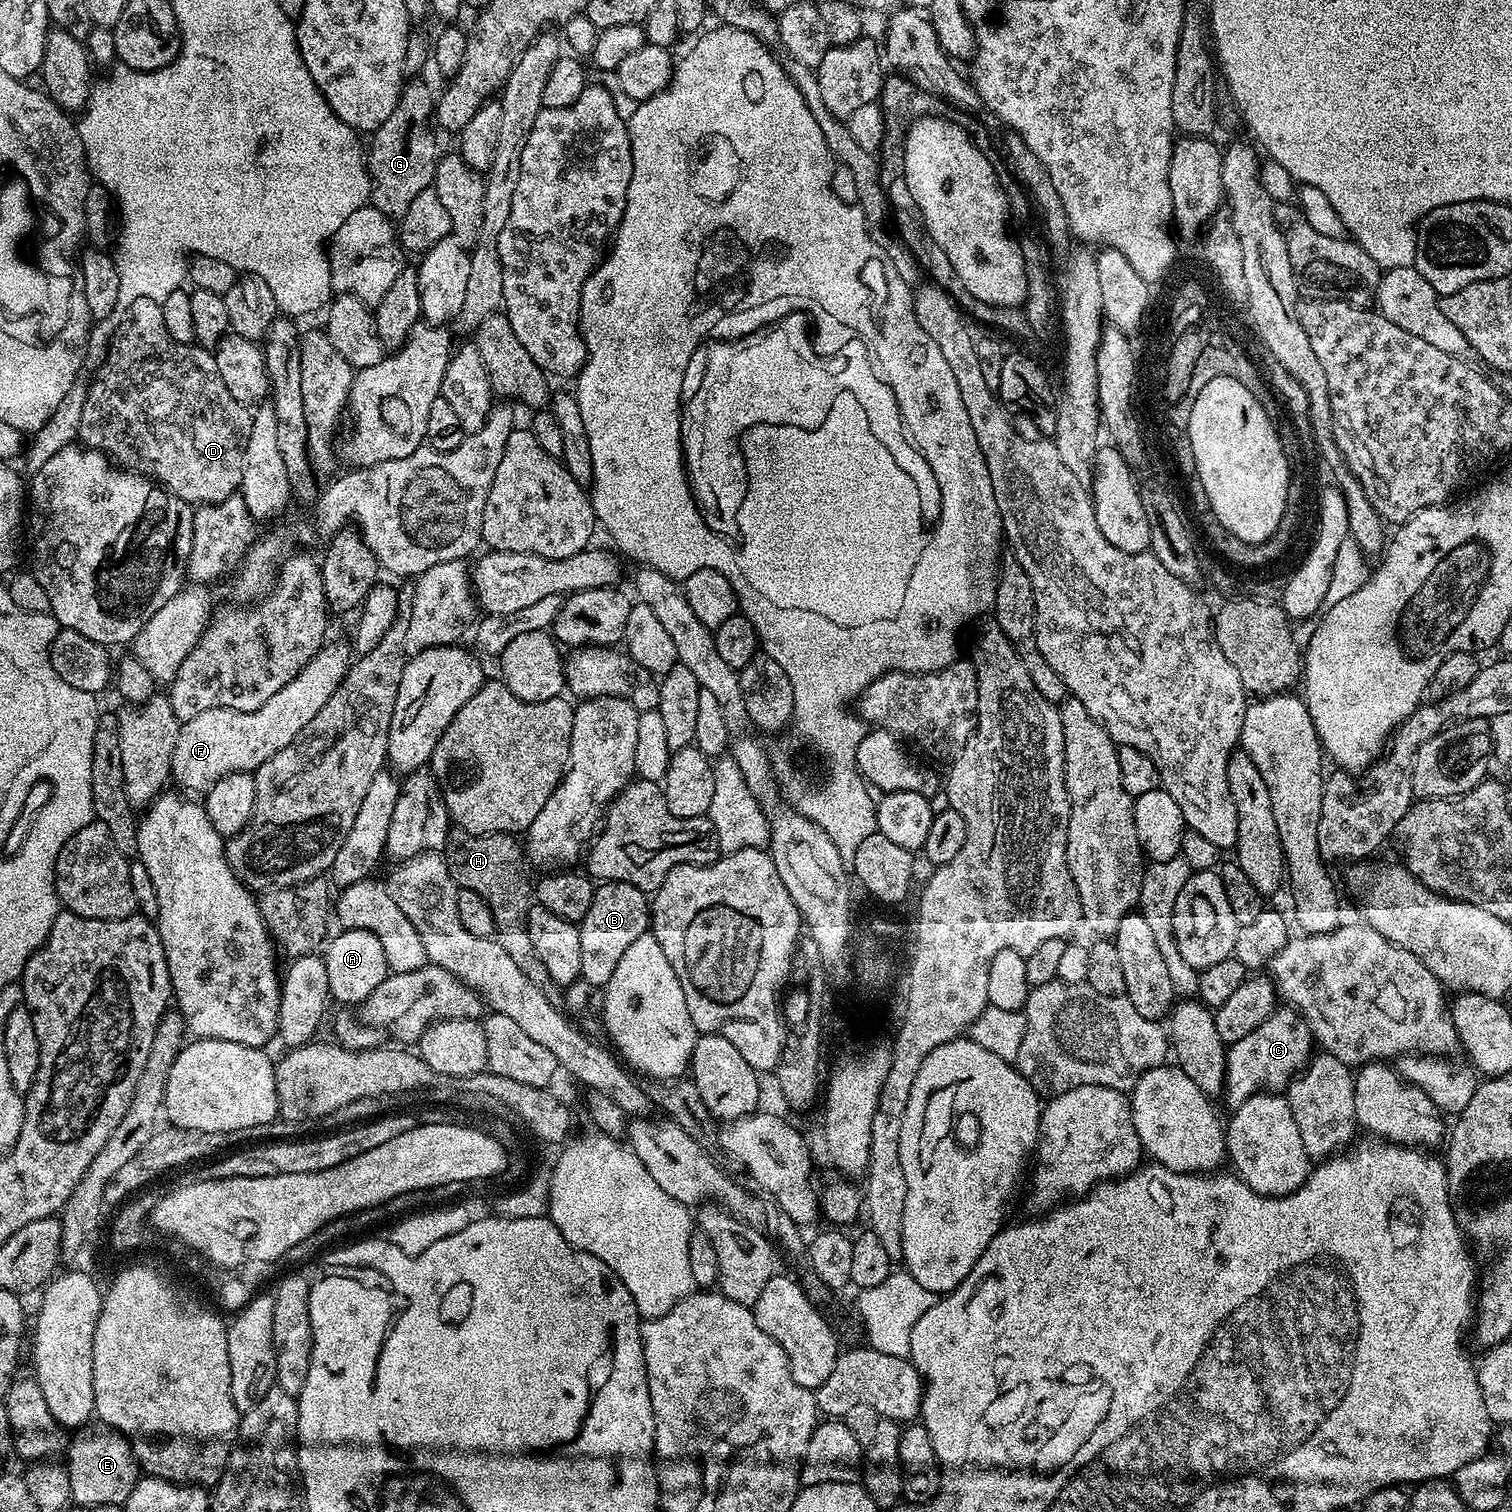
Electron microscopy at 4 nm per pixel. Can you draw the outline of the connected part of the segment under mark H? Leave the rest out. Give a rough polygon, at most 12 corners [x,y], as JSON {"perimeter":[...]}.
{"perimeter":[[453,827],[442,855],[460,888],[482,894],[494,939],[548,994],[528,933],[534,888],[511,835]]}

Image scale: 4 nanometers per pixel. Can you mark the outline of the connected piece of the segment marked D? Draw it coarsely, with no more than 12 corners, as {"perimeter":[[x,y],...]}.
{"perimeter":[[123,309],[79,439],[190,506],[240,486],[249,405]]}

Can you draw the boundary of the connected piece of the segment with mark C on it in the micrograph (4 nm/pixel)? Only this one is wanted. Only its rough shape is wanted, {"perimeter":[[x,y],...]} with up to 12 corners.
{"perimeter":[[1280,1006],[1227,1045],[1222,1100],[1235,1110],[1287,1089],[1313,1055],[1310,1026]]}

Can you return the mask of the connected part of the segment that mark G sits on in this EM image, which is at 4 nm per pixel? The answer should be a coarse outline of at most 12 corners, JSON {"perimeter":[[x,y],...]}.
{"perimeter":[[405,81],[366,150],[371,205],[399,220],[435,183],[435,97]]}

